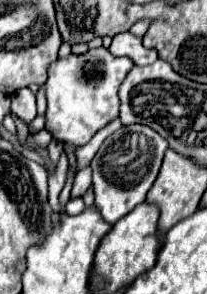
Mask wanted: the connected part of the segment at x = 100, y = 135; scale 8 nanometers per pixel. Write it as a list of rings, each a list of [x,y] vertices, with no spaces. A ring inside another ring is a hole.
[[[114,119],[114,121],[110,121],[106,127],[102,127],[86,145],[80,145],[80,147],[76,147],[74,149],[74,157],[76,157],[76,171],[78,169],[82,169],[82,167],[86,167],[86,165],[90,165],[90,161],[94,159],[94,155],[96,155],[96,151],[100,149],[100,145],[102,145],[102,141],[108,137],[108,135],[112,135],[116,129],[120,129],[120,121],[118,119]]]

